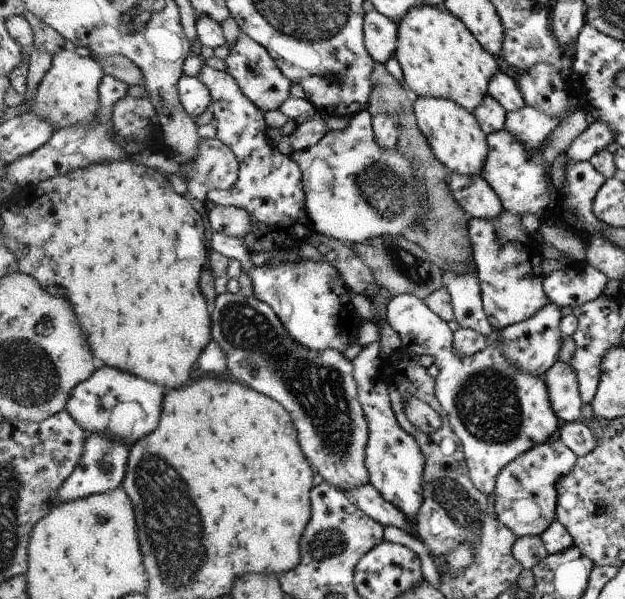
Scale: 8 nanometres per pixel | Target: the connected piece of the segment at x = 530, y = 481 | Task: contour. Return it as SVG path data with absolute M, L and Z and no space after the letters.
M559 437L540 443L510 462L497 478L495 512L502 525L517 537L541 536L557 519L557 486L577 463L577 454L570 451Z

